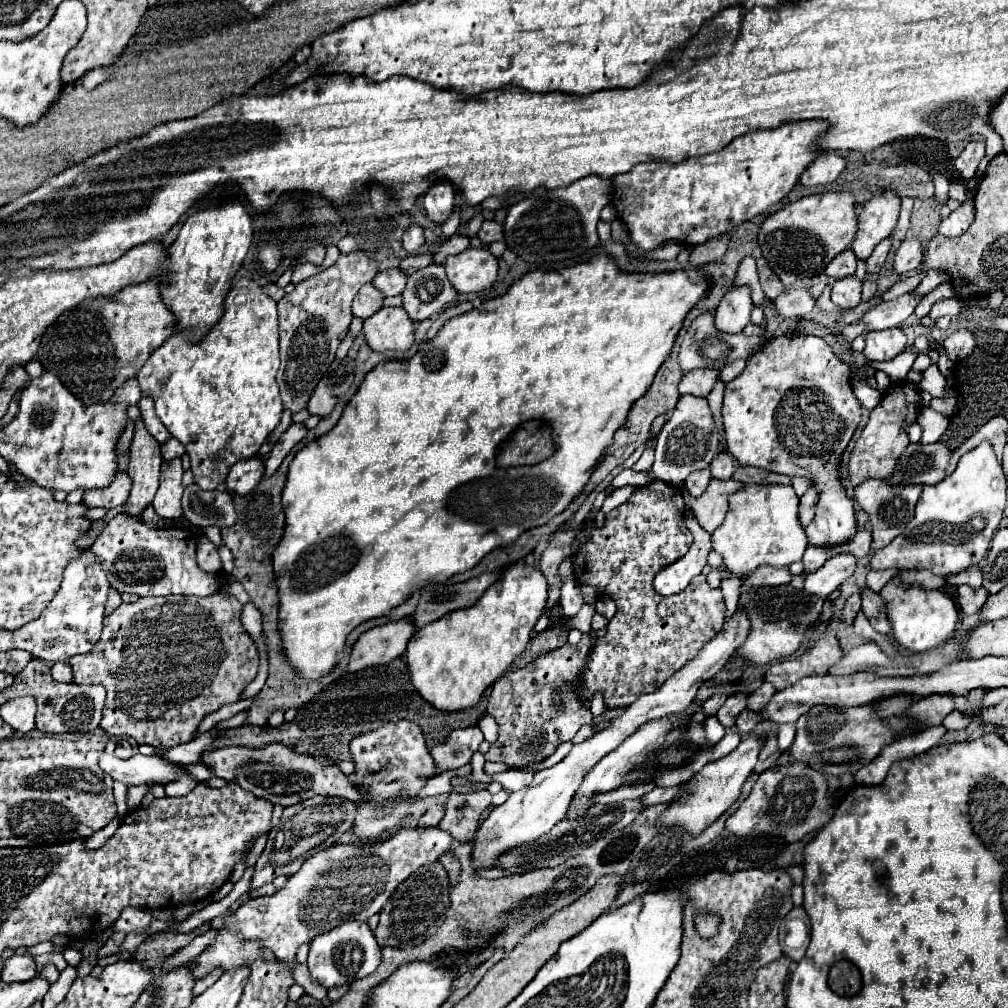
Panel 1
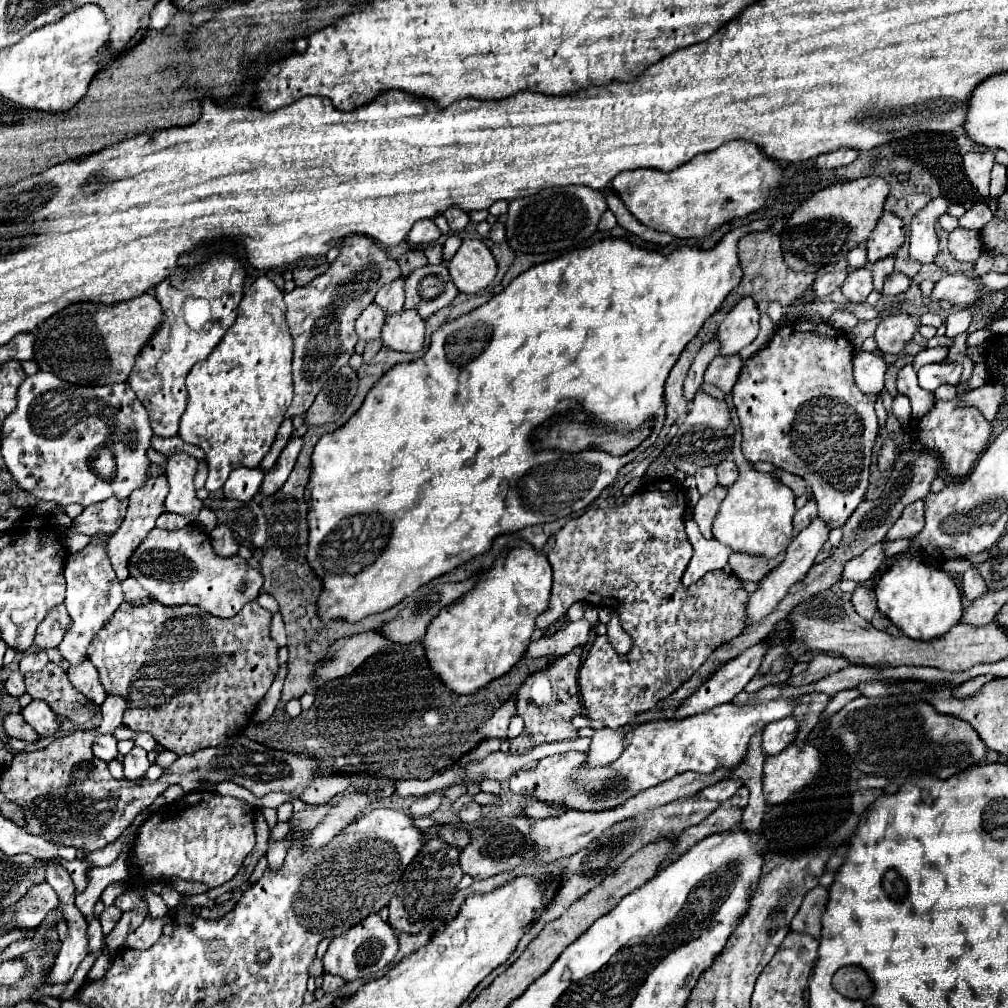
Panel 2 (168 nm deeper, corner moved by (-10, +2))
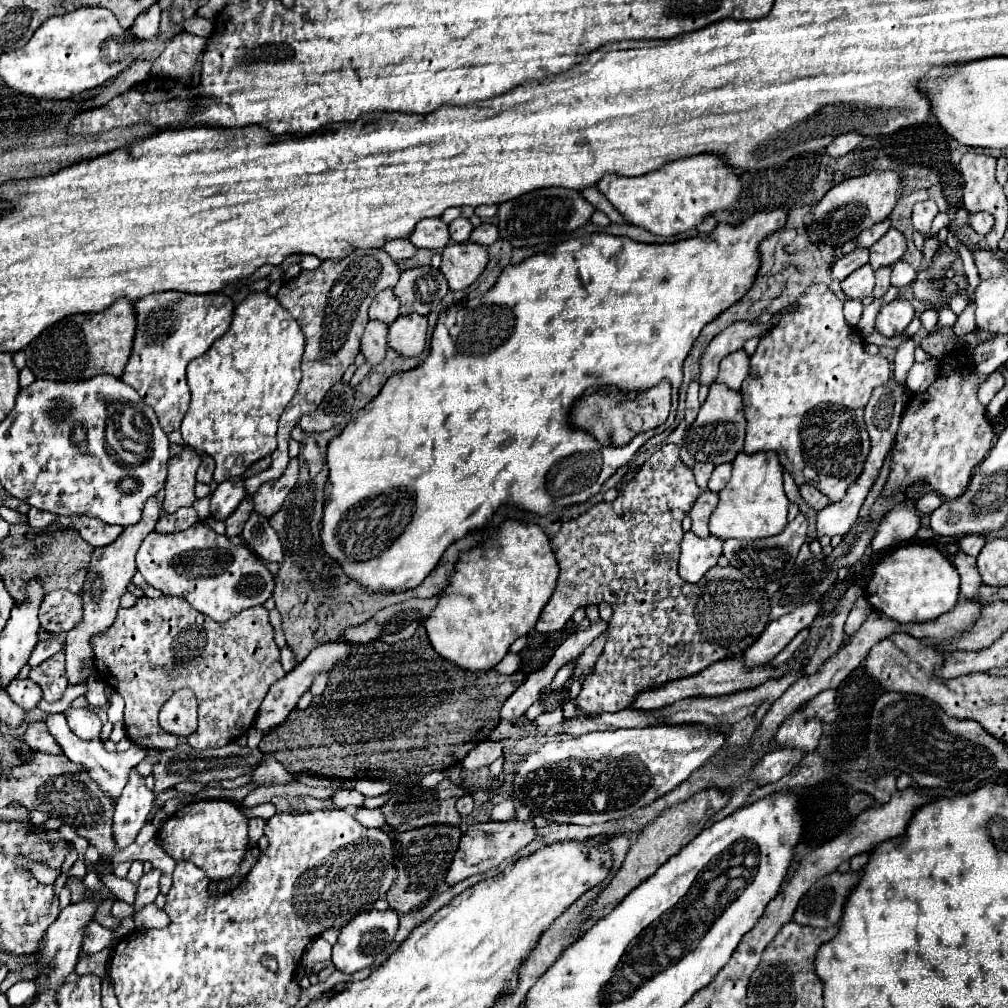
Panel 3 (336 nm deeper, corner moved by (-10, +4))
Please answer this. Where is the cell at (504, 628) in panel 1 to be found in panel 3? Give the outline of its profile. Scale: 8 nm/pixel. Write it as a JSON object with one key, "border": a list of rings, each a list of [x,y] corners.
{"border":[[[504,521],[490,541],[460,555],[450,585],[426,619],[434,651],[466,671],[494,669],[510,645],[534,629],[554,593],[556,579],[558,563],[544,531],[538,525]]]}

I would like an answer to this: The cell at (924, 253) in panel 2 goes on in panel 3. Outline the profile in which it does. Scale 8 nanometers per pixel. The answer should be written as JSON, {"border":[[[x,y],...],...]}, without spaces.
{"border":[[[920,201],[914,205],[912,209],[912,223],[914,223],[914,229],[922,235],[926,235],[930,231],[930,225],[934,221],[934,217],[938,215],[938,207],[934,201]]]}

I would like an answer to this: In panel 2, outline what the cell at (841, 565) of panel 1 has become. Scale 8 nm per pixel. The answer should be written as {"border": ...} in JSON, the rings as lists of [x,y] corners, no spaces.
{"border":[[[880,541],[876,545],[872,545],[870,549],[866,549],[860,557],[854,557],[848,567],[844,567],[844,575],[842,579],[850,579],[854,583],[864,583],[872,577],[872,573],[880,567],[880,563],[886,559],[884,555],[884,543]]]}

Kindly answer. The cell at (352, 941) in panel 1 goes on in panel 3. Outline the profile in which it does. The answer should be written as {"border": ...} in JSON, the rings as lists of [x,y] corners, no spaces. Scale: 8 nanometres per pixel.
{"border":[[[388,909],[388,911],[364,911],[360,915],[356,915],[346,927],[344,931],[340,931],[338,941],[332,949],[332,963],[338,971],[342,973],[356,973],[364,967],[370,967],[376,963],[376,959],[386,953],[386,949],[390,947],[390,943],[394,941],[394,935],[398,931],[398,915],[396,911]]]}

